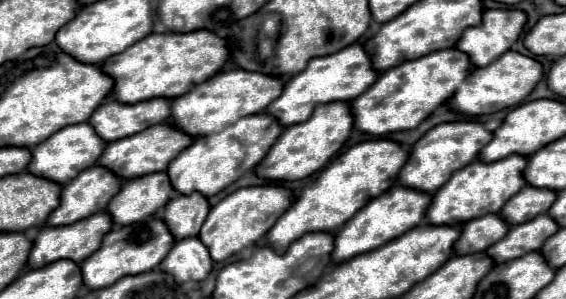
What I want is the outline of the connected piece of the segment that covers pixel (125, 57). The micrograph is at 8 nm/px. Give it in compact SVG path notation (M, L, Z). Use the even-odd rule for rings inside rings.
M193 31L193 33L151 33L127 47L123 53L111 55L101 63L101 71L113 79L113 89L109 97L119 103L133 105L139 101L149 101L155 97L175 99L185 91L193 89L197 83L215 75L229 53L225 51L225 41L209 31Z

